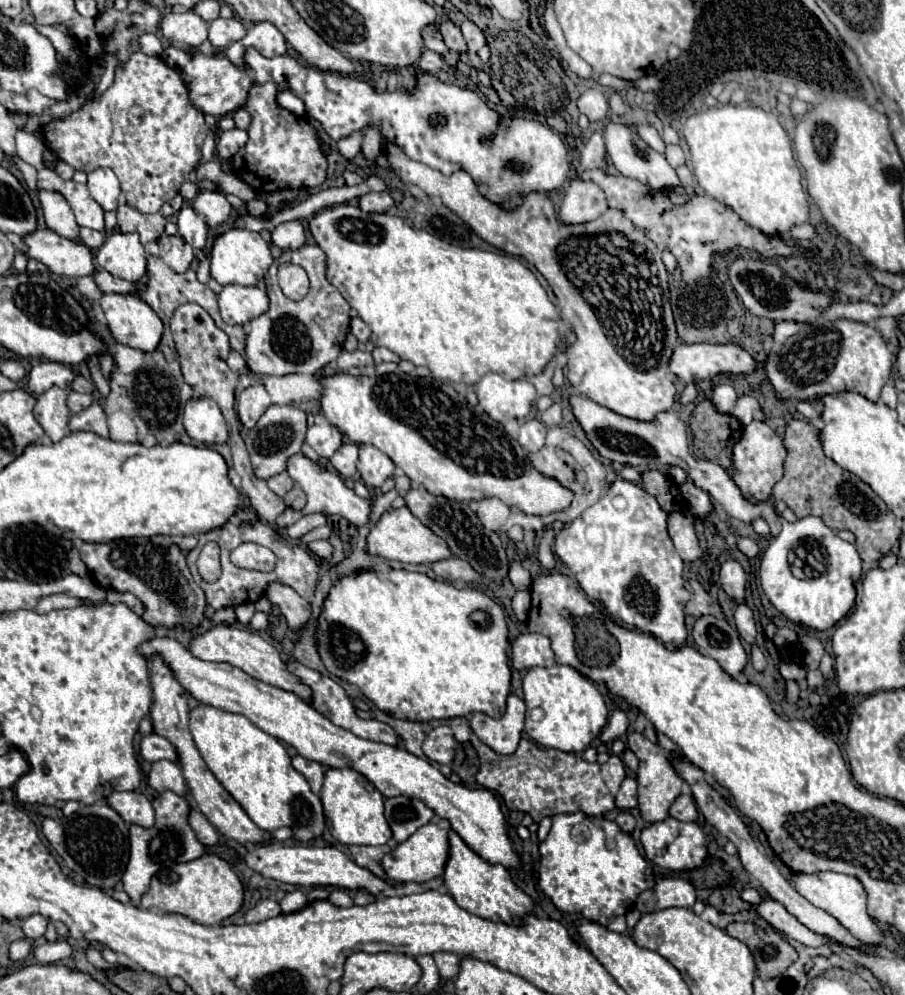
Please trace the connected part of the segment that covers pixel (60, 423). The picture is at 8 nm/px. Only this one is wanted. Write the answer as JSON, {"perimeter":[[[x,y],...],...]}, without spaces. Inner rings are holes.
{"perimeter":[[[52,386],[50,390],[38,396],[34,406],[34,418],[52,442],[60,442],[68,434],[70,410],[66,406],[66,396],[68,390]]]}

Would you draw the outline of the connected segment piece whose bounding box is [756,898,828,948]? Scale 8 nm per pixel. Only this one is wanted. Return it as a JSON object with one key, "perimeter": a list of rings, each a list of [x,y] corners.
{"perimeter":[[[766,898],[762,900],[758,906],[756,906],[756,912],[770,924],[774,926],[778,932],[784,932],[786,936],[806,944],[806,946],[822,946],[822,944],[828,944],[828,938],[820,938],[820,934],[812,934],[804,924],[800,924],[792,914],[788,914],[788,910],[778,904],[776,900],[772,898]]]}

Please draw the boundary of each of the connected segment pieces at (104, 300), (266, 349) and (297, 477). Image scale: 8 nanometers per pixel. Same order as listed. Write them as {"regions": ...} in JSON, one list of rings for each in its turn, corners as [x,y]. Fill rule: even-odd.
{"regions":[[[[102,294],[100,306],[116,342],[142,352],[152,352],[158,346],[162,322],[136,294]]],[[[306,244],[298,250],[284,250],[266,272],[266,292],[270,296],[270,310],[250,322],[246,338],[246,362],[252,372],[270,376],[284,376],[290,372],[316,374],[328,362],[336,360],[350,330],[350,306],[326,280],[326,254],[316,244]],[[278,262],[292,262],[306,270],[310,278],[310,292],[302,298],[302,302],[294,302],[282,294],[276,282]]],[[[296,454],[296,456],[292,456],[288,460],[288,474],[304,490],[304,494],[308,498],[308,504],[304,506],[302,514],[312,514],[312,512],[320,512],[324,516],[338,514],[338,516],[344,516],[356,528],[368,524],[374,500],[372,498],[360,498],[360,496],[356,496],[352,488],[344,486],[342,478],[334,470],[324,470],[322,466],[318,466],[312,460],[308,460],[304,454]]]]}

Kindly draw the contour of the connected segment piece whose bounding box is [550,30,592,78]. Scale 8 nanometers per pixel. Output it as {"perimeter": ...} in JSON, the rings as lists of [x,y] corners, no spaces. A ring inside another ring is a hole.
{"perimeter":[[[552,30],[552,32],[550,32],[550,38],[554,40],[560,58],[564,58],[564,60],[568,62],[568,66],[570,66],[570,70],[572,70],[574,74],[578,74],[578,76],[582,76],[582,78],[588,78],[588,76],[592,74],[592,66],[590,66],[586,60],[582,60],[574,50],[570,50],[570,48],[566,46],[566,40],[564,40],[564,36],[562,36],[562,30]]]}

